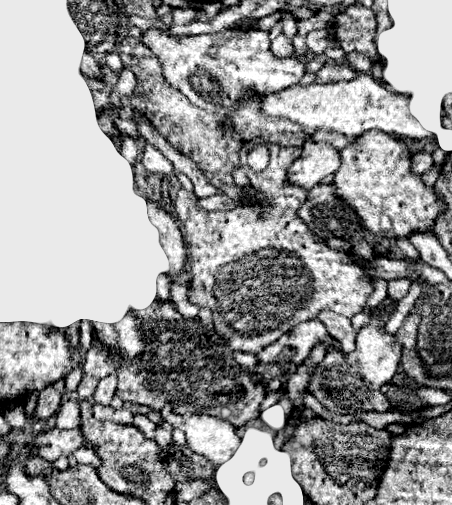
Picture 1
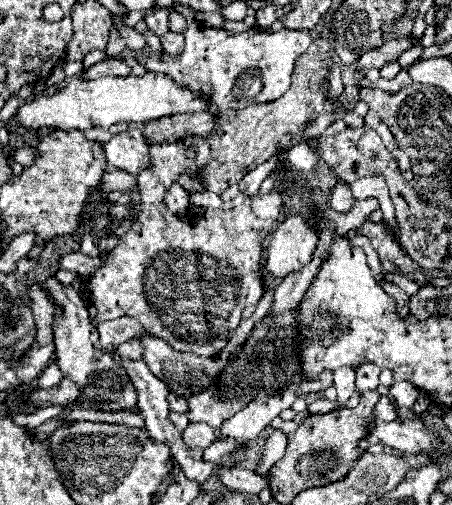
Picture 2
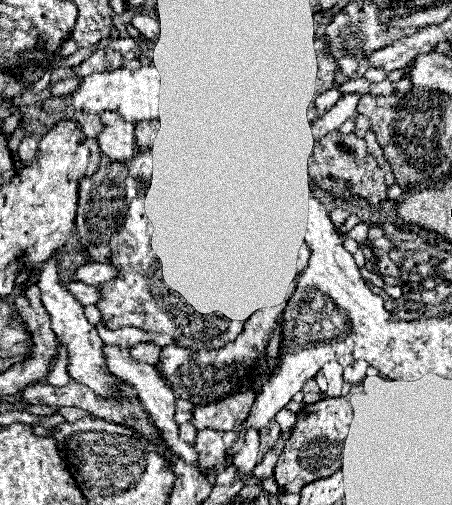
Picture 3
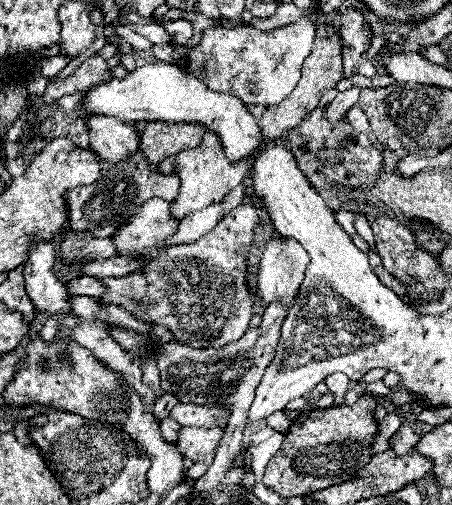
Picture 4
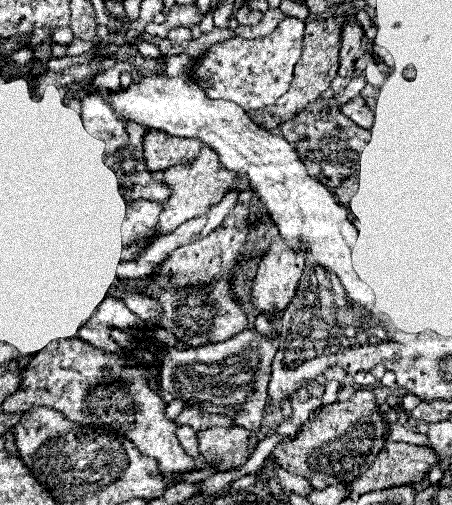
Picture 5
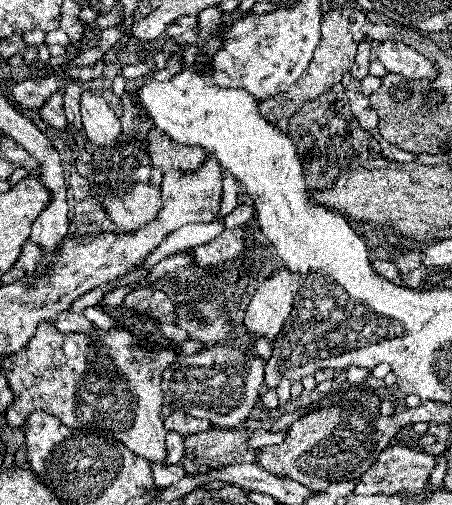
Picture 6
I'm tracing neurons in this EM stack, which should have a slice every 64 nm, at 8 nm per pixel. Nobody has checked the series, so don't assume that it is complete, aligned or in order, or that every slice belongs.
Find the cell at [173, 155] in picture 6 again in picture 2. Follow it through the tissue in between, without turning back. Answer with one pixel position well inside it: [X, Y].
[170, 130]

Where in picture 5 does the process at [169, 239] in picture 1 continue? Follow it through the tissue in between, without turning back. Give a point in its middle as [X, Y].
[275, 285]

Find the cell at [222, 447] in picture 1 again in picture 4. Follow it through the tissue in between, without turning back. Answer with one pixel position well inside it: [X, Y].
[346, 320]

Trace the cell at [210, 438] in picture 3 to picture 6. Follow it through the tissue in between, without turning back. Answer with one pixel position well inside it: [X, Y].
[211, 449]

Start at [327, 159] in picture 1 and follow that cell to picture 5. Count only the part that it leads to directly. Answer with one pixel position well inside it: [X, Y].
[102, 127]

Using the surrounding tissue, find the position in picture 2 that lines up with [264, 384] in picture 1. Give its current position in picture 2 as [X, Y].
[189, 391]

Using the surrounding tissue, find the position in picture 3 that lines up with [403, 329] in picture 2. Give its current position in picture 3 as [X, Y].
[387, 330]

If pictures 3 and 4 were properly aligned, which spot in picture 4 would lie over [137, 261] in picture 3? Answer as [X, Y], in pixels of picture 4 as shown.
[144, 258]

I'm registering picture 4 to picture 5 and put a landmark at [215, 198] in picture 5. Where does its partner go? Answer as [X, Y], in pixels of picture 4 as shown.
[214, 197]

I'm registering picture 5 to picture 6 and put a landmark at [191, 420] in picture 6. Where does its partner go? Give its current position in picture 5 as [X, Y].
[204, 420]

